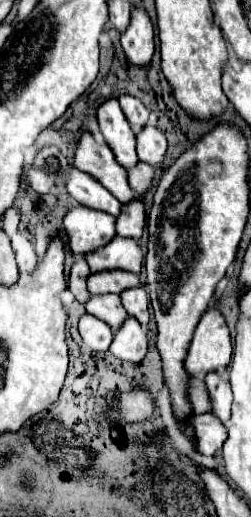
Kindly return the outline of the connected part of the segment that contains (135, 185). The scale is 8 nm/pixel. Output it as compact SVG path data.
M138 161L138 165L128 171L130 187L140 195L144 195L148 191L148 187L152 185L152 179L154 179L154 167L148 163Z

